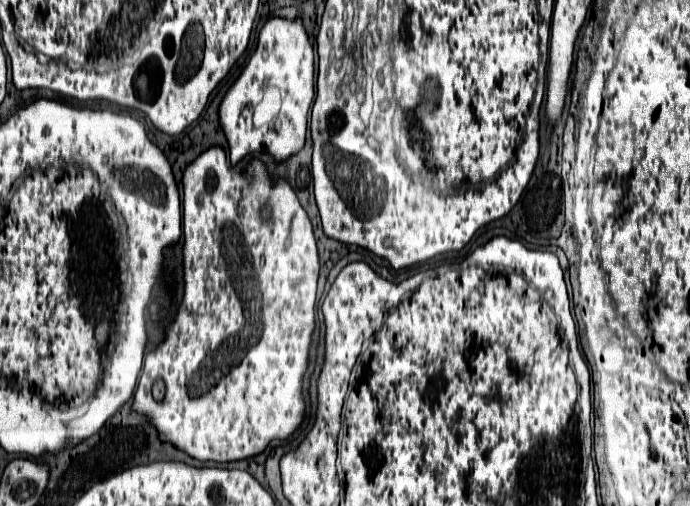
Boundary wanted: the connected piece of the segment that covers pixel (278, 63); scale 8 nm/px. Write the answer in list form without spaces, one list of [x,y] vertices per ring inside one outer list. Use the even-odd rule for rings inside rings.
[[[272,18],[264,24],[264,28],[260,30],[258,36],[258,46],[248,62],[248,66],[242,70],[240,78],[230,86],[230,90],[226,92],[222,104],[220,104],[220,124],[224,128],[224,134],[228,138],[228,146],[232,148],[232,164],[238,164],[242,158],[252,156],[256,152],[262,150],[262,144],[266,146],[266,150],[276,158],[276,160],[286,160],[288,156],[296,154],[302,150],[304,140],[306,140],[306,128],[308,128],[308,116],[314,104],[314,50],[312,44],[308,40],[308,34],[304,32],[304,26],[300,20],[284,20],[284,18]],[[266,88],[278,88],[282,94],[282,108],[278,112],[278,116],[274,118],[272,124],[264,126],[264,128],[256,128],[252,122],[252,112],[258,106],[258,102],[262,100],[262,94]]]

